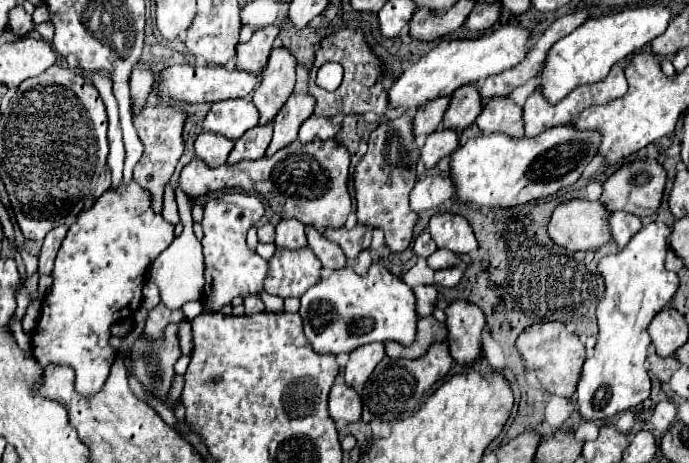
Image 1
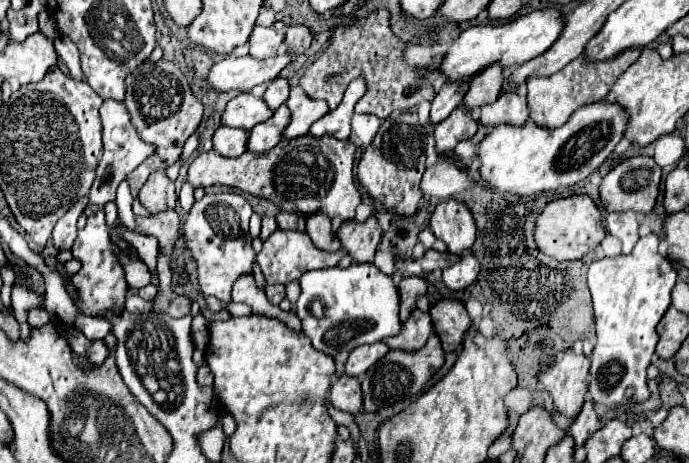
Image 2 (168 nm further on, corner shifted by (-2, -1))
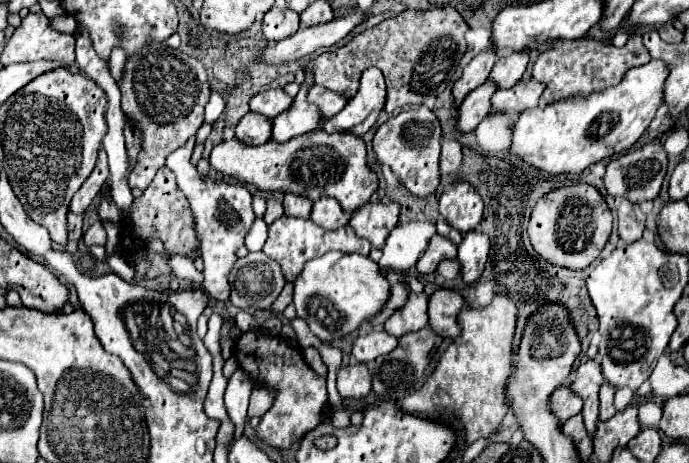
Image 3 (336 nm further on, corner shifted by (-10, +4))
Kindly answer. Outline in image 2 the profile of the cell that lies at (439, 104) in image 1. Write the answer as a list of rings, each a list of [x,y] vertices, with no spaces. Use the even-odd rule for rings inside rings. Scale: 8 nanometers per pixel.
[[[446,82],[444,88],[436,94],[436,98],[432,100],[432,110],[430,110],[430,122],[438,124],[444,118],[450,116],[450,112],[454,108],[460,106],[464,94],[468,90],[468,84],[454,84],[454,82]]]

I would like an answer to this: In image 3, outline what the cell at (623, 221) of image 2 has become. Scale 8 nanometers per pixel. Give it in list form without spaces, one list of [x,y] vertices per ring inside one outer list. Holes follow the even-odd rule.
[[[622,199],[618,205],[618,233],[626,243],[634,243],[642,237],[644,213],[636,203]]]

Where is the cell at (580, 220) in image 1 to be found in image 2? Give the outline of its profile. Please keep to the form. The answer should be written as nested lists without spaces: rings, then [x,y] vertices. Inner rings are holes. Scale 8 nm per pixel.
[[[586,194],[568,196],[562,200],[550,202],[544,208],[544,212],[538,216],[536,228],[534,228],[534,238],[538,248],[558,262],[584,258],[604,240],[604,236],[606,236],[606,228],[602,222],[602,214],[598,206],[592,202],[592,198]]]

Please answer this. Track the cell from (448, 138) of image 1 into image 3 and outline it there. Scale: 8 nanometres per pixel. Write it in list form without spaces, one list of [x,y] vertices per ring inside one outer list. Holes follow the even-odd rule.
[[[486,81],[478,89],[466,95],[462,105],[458,107],[458,129],[462,133],[470,133],[478,127],[478,123],[490,113],[490,97],[498,87],[492,81]]]

